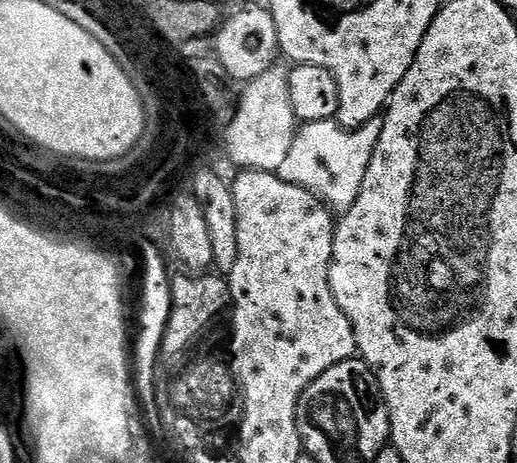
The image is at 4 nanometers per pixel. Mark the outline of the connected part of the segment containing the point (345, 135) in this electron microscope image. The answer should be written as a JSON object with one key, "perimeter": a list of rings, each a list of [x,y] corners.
{"perimeter":[[[380,117],[351,129],[331,119],[303,124],[290,145],[290,153],[286,153],[282,161],[278,172],[280,179],[314,193],[333,212],[348,211],[350,205],[358,201],[358,189],[362,189],[362,181],[366,181],[366,169],[370,169],[370,157],[374,157],[378,137],[382,137],[383,124]]]}

